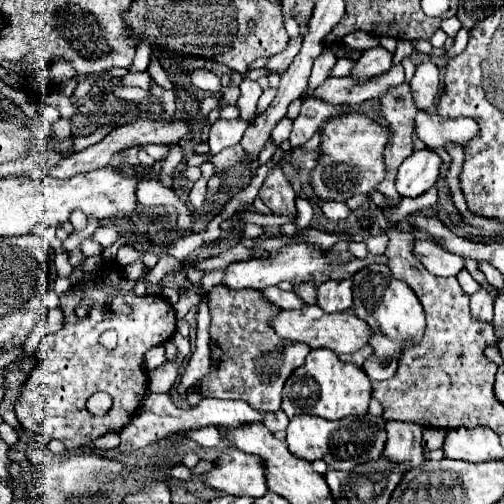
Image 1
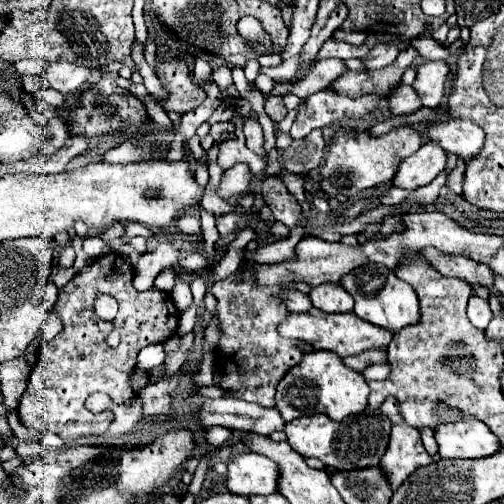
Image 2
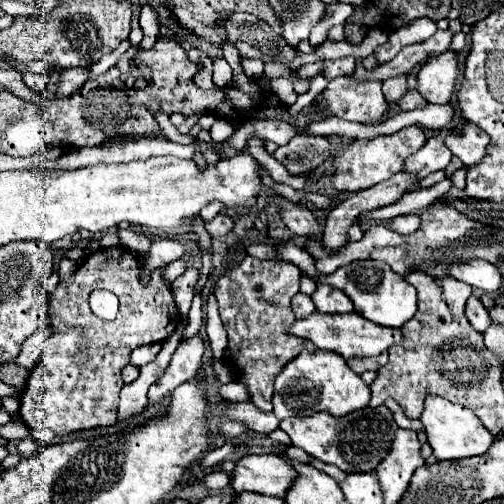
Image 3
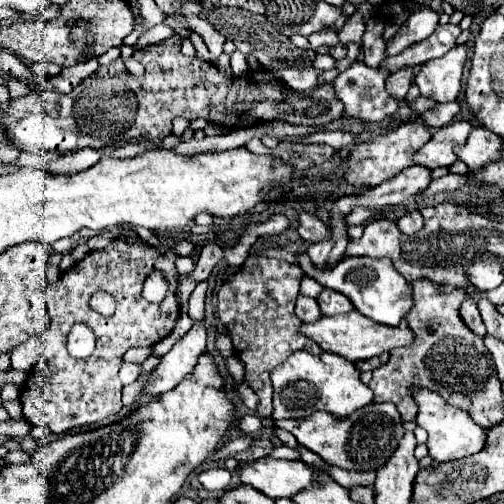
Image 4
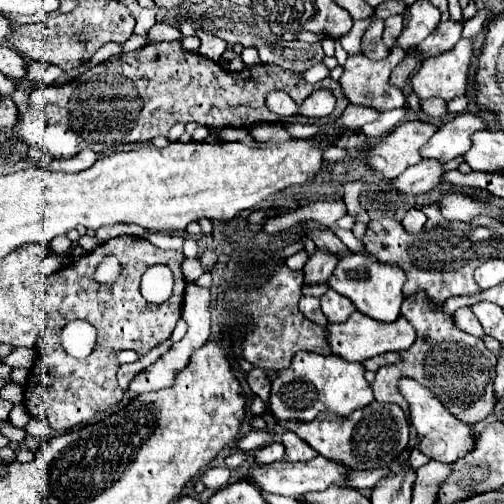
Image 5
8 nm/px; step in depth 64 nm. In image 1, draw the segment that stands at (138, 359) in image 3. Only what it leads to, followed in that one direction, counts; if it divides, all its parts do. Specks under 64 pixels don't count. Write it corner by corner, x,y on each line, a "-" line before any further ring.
162,344
150,348
150,350
144,354
144,368
146,368
146,372
162,366
164,360
166,360
166,352
164,352
164,346
162,346

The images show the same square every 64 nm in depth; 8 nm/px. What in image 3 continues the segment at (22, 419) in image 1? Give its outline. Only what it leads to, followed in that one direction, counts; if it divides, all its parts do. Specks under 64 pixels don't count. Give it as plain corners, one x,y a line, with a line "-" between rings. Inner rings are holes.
112,246
112,248
100,248
86,256
86,260
76,268
76,272
60,282
56,290
50,296
50,320
54,326
52,336
46,340
44,354
38,360
38,366
30,372
30,378
26,380
26,388
20,394
20,418
30,430
50,428
54,434
64,436
76,430
96,428
96,426
108,426
114,424
118,418
118,402
120,402
120,391
124,382
120,378
122,368
128,364
130,350
164,342
178,326
180,316
172,298
172,288
164,280
166,266
156,268
150,272
148,286
142,286
140,274
142,274
142,258
126,250
124,246
-
92,290
110,290
120,300
118,316
112,322
100,320
96,314
92,314
88,306
88,296
-
76,334
84,334
88,338
88,348
76,348

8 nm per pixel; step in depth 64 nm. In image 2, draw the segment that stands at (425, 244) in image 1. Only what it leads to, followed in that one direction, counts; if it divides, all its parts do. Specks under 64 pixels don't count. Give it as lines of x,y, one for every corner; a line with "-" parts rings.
424,248
424,256
430,262
430,266
436,268
444,276
460,278
468,284
480,284
484,288
494,288
494,272
484,262
476,262
476,260
464,258
464,256
440,254
434,248

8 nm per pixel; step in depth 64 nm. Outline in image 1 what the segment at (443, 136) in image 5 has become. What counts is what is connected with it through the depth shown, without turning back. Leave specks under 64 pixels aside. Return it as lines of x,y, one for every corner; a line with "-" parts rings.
424,146
420,150
414,150
412,156
408,156
398,168
398,176
396,176
398,194
410,198
420,196
430,186
434,186
440,174
440,166
442,166
442,158
432,148

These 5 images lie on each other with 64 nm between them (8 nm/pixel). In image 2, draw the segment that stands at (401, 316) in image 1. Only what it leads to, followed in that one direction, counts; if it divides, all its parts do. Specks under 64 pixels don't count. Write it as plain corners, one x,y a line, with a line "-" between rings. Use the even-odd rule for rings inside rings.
364,264
360,268
354,268
352,272
348,272
348,276
340,278
340,286
344,286
348,294
354,298
356,316
392,332
400,332
400,328
414,324
420,316
418,296
414,288
408,282
400,280
390,268
384,268
380,264
-
376,364
376,366
370,366
368,370
364,370
362,372
362,376
364,376
364,380
384,380
386,376
388,376
388,364

